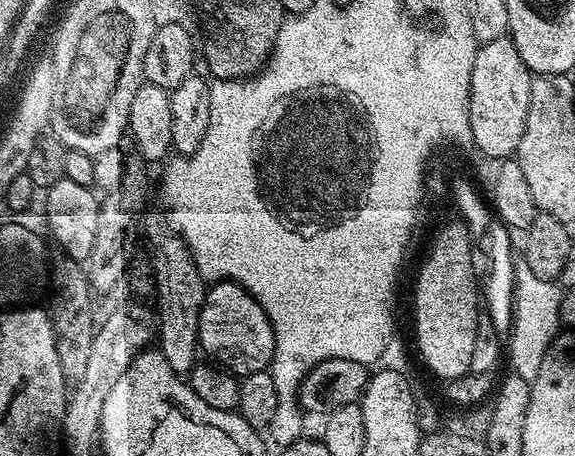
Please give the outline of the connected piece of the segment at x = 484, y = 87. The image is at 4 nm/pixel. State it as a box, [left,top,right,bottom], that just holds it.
[470,35,532,159]

